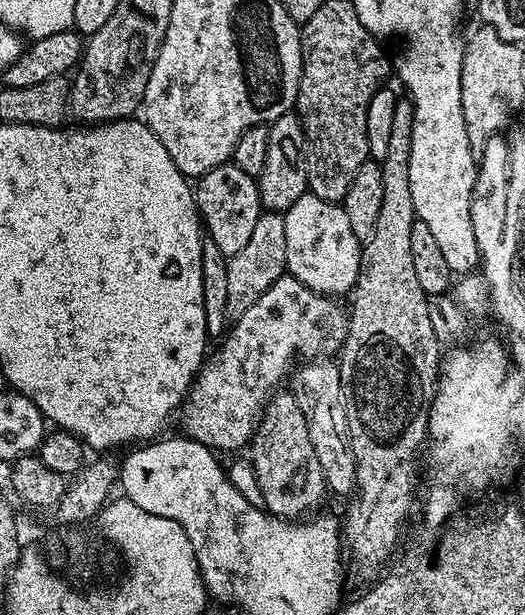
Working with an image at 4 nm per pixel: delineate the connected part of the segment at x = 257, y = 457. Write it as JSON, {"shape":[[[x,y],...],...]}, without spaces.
{"shape":[[[277,392],[264,405],[260,421],[256,423],[256,431],[252,433],[250,451],[252,450],[252,474],[256,477],[256,486],[264,497],[263,509],[277,518],[300,520],[311,515],[312,510],[326,495],[326,483],[322,464],[318,464],[318,456],[314,456],[314,444],[310,444],[310,428],[306,428],[306,416],[302,416],[302,408],[298,408],[298,400],[290,392]]]}

